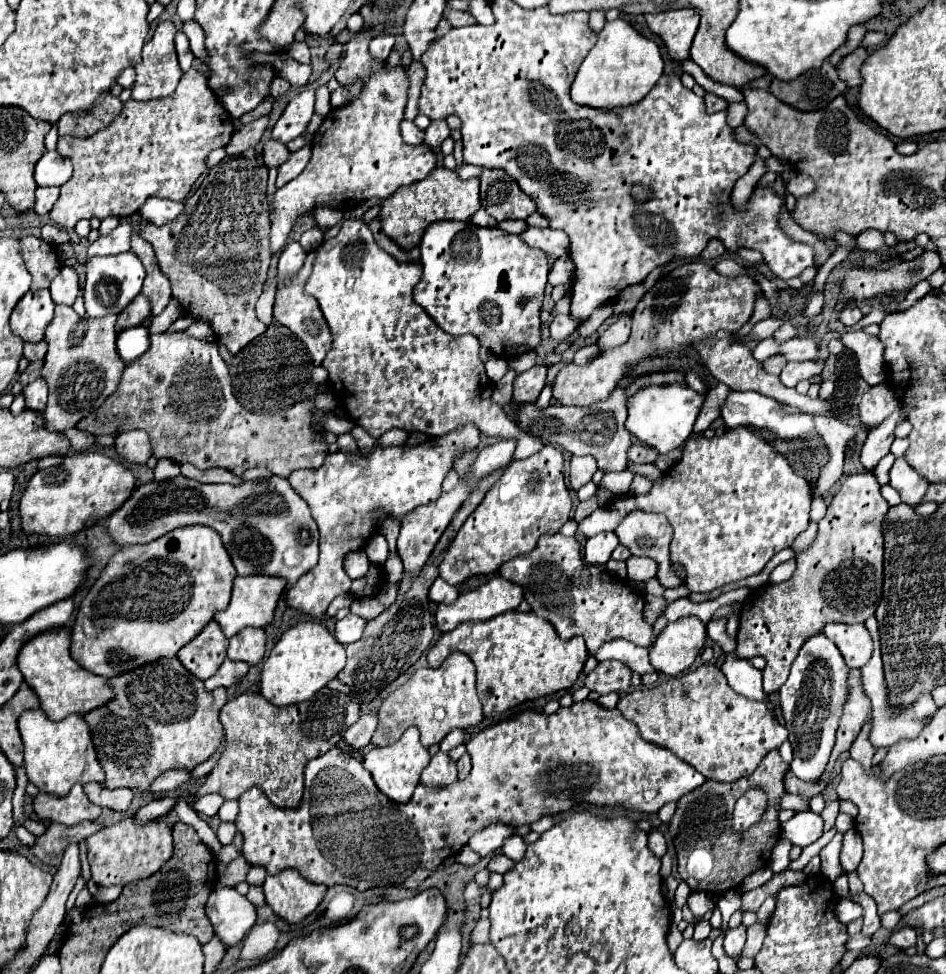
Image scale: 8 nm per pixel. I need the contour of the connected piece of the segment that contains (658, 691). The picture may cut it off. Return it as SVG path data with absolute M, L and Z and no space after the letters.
M711 662L659 686L633 690L619 700L617 708L637 724L647 742L673 750L705 778L717 782L749 776L769 750L787 740L787 730L777 722L771 704L737 694L727 684L725 674Z

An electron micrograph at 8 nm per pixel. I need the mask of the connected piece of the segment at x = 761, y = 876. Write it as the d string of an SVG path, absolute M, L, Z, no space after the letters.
M771 868L757 870L755 874L749 874L749 878L745 878L745 882L741 882L741 886L739 886L739 888L741 888L743 892L753 890L753 888L759 888L759 886L763 886L765 882L769 882L769 880L771 880L771 876L773 876Z

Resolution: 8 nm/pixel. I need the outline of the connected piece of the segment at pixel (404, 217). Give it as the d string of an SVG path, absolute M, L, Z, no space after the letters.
M435 168L429 178L415 182L411 186L399 188L393 196L381 202L381 214L379 220L383 224L385 234L399 244L403 250L411 250L419 246L423 232L429 224L441 222L441 220L469 220L471 214L479 210L479 182L477 178L461 180L455 170L447 168Z

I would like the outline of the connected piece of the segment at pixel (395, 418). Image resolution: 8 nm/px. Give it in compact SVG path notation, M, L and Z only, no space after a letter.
M345 220L339 234L321 242L315 250L313 272L305 284L305 294L317 298L331 328L333 348L325 356L323 366L329 370L329 382L335 392L339 392L337 398L347 408L351 420L365 428L373 438L379 438L391 428L443 436L457 426L475 422L485 436L517 438L517 460L537 454L545 444L521 432L515 422L505 416L503 408L491 400L495 382L489 380L485 366L479 360L479 340L471 334L451 336L443 332L425 310L413 302L411 294L419 278L421 266L399 264L375 244L373 232L361 220Z

